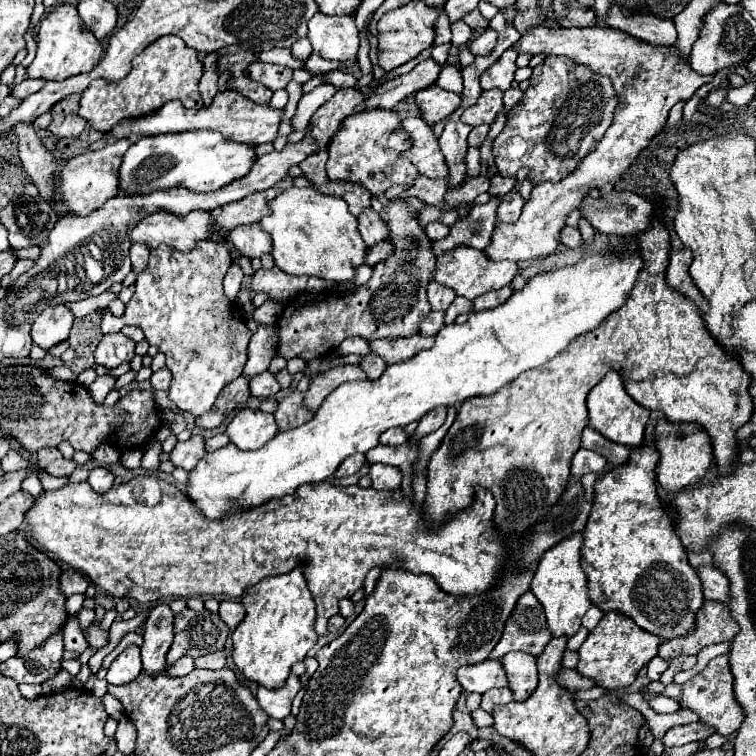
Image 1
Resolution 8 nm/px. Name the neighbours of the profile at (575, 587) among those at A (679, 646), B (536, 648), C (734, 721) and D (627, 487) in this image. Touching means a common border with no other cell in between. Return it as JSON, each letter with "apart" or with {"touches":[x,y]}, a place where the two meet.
{"A":"apart","B":{"touches":[543,611]},"C":"apart","D":{"touches":[583,571]}}

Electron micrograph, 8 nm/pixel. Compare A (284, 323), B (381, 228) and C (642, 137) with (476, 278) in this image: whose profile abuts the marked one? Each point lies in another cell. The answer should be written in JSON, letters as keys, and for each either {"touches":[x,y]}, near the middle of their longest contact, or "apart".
{"A":{"touches":[435,267]},"B":"apart","C":{"touches":[498,260]}}

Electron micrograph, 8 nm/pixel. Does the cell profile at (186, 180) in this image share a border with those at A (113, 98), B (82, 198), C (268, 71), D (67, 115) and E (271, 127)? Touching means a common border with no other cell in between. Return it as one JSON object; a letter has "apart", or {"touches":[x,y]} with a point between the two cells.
{"A":"apart","B":{"touches":[120,168]},"C":"apart","D":"apart","E":{"touches":[202,128]}}

